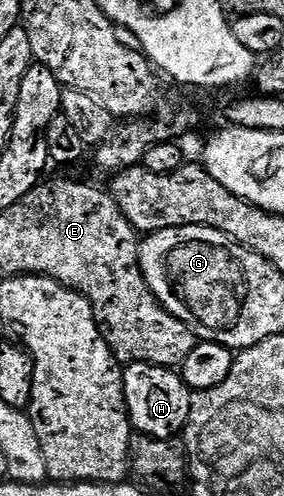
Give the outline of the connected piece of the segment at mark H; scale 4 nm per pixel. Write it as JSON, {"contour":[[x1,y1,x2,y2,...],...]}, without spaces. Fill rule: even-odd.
{"contour":[[134,363,124,369,124,398,136,433,167,441,179,438,190,419,192,394,179,372,167,365]]}

